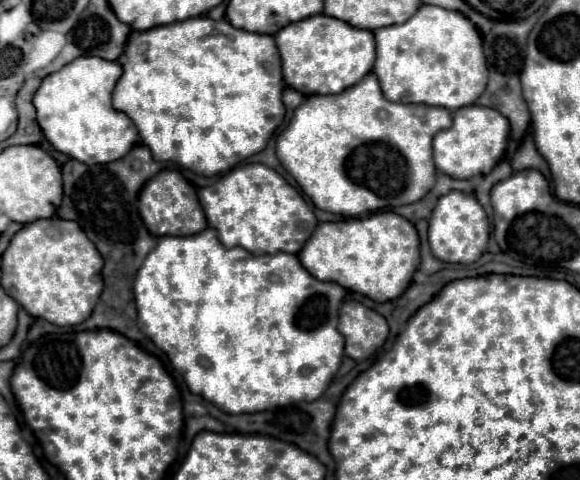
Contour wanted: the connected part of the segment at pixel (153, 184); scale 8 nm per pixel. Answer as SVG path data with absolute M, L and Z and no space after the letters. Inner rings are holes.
M166 169L166 171L160 171L156 177L152 177L140 191L138 209L140 209L140 215L146 223L146 227L156 237L194 235L208 227L206 215L196 197L196 189L186 181L186 177L178 169Z

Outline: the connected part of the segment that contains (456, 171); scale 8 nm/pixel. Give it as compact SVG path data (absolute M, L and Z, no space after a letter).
M468 105L454 111L454 123L450 129L440 131L434 137L434 163L440 173L456 179L470 179L474 175L488 175L494 165L504 157L506 141L510 133L508 119L496 109L482 105Z

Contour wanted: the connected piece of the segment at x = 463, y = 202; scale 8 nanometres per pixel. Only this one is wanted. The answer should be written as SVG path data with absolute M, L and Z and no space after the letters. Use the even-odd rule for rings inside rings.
M450 191L444 197L440 197L438 205L430 215L430 231L428 231L428 241L434 257L448 263L470 265L478 261L480 255L486 251L488 237L490 237L488 217L472 193Z

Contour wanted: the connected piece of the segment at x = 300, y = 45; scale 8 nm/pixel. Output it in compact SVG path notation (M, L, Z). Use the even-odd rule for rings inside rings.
M324 13L286 25L276 33L276 45L282 57L284 81L304 95L338 93L352 87L366 73L372 71L376 59L374 33L352 27L346 21L328 17Z

